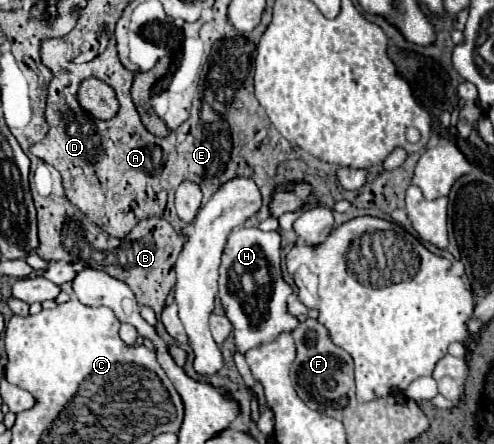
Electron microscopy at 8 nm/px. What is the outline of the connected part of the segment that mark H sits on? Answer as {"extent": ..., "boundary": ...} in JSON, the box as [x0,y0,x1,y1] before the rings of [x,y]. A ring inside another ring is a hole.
{"extent":[218,228,298,352],"boundary":[[[260,228],[232,230],[222,254],[218,296],[234,326],[234,338],[240,352],[272,342],[278,332],[294,330],[298,326],[298,320],[286,312],[286,298],[290,294],[292,288],[282,280],[280,272],[280,234],[262,232]]]}

